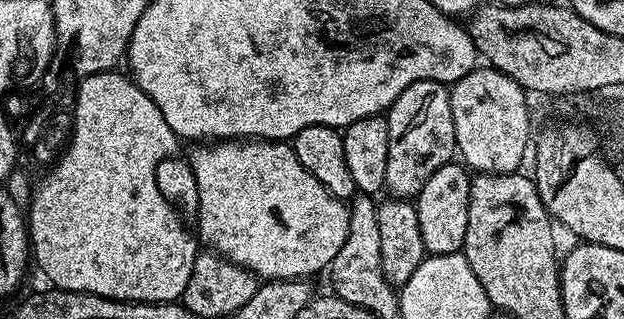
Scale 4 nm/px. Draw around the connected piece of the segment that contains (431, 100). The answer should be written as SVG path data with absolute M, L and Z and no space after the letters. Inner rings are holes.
M418 80L413 82L397 97L387 109L385 116L393 116L393 118L385 118L386 120L397 120L397 128L401 128L399 132L403 134L403 130L407 128L407 124L411 124L417 116L417 112L421 108L425 108L425 114L427 114L427 108L431 106L431 114L435 116L435 112L439 112L441 108L441 122L445 124L445 128L439 130L439 146L427 146L425 152L413 152L407 154L403 152L403 162L407 162L409 166L385 166L385 188L392 197L395 198L415 198L418 197L419 192L425 186L425 182L429 182L429 178L433 178L433 174L441 166L452 163L453 157L456 155L457 149L455 147L455 135L453 134L453 110L451 109L451 94L448 85L441 84L437 80ZM401 112L411 112L413 116L409 118L401 118Z

